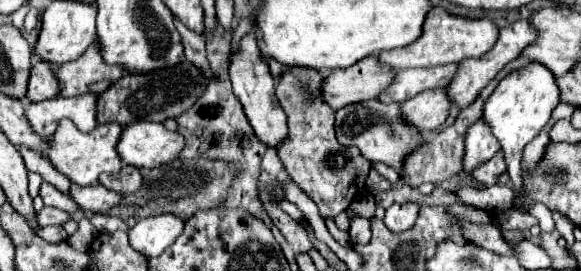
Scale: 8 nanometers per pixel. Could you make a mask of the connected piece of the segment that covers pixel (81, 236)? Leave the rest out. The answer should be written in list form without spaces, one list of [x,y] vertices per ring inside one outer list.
[[[84,218],[84,220],[78,224],[78,230],[76,230],[72,236],[68,236],[68,242],[70,242],[70,246],[72,246],[74,250],[84,250],[84,252],[86,252],[88,246],[92,244],[94,234],[96,234],[94,226],[90,224],[88,218]]]

